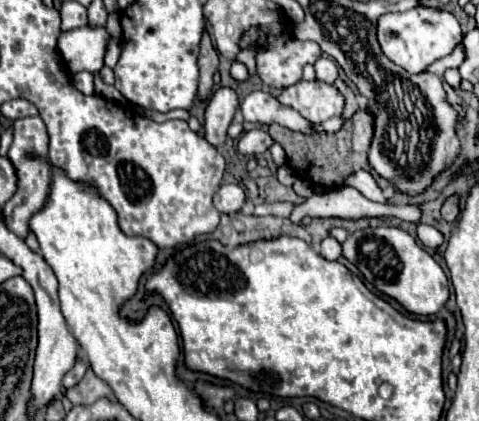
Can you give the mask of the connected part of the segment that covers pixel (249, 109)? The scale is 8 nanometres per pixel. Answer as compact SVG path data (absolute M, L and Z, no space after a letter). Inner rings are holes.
M256 90L250 92L244 100L242 100L242 116L246 122L258 122L258 124L280 124L284 128L290 128L294 132L304 132L304 134L314 134L314 130L310 128L312 124L308 120L304 120L294 108L290 106L282 106L278 102L278 98L274 98L268 92Z

